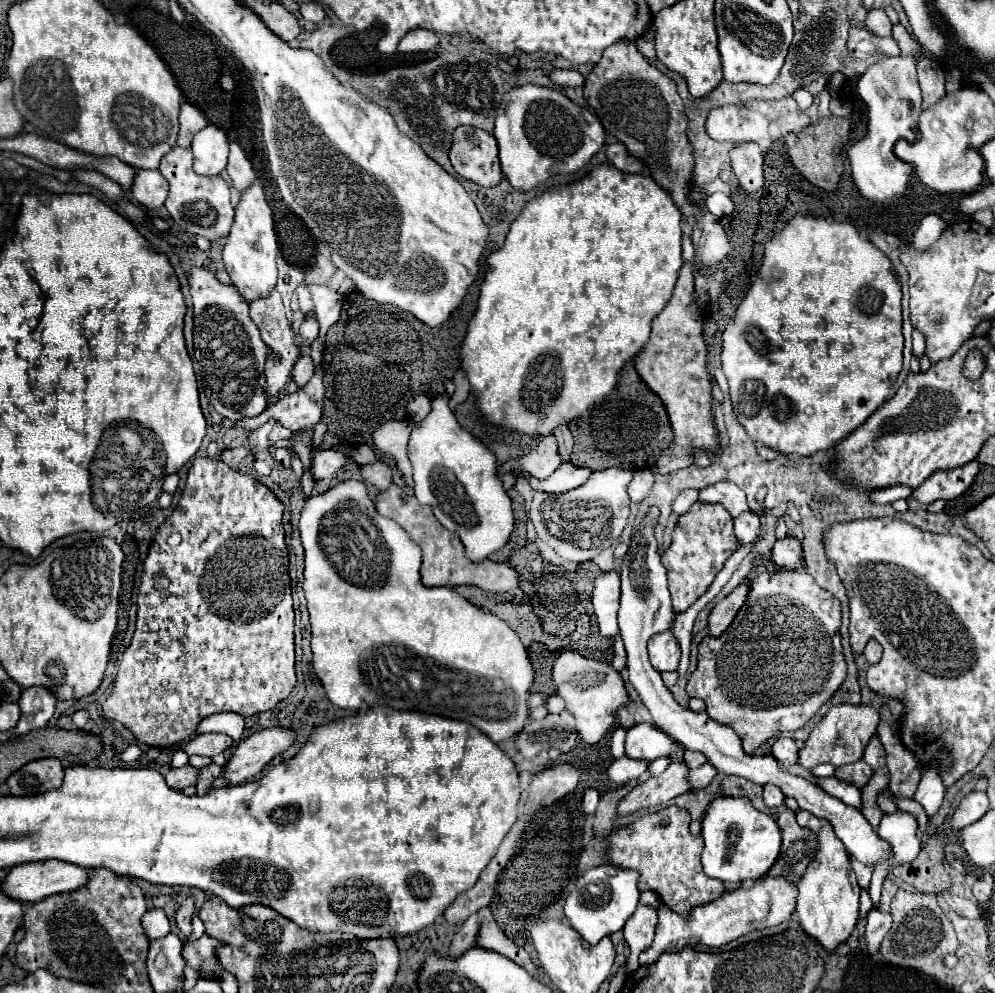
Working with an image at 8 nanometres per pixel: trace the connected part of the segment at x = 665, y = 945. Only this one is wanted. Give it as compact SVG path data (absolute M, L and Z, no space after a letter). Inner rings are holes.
M787 876L777 878L763 878L753 882L751 888L739 888L735 892L725 892L717 902L709 902L705 906L699 906L691 910L687 918L675 914L667 906L661 906L657 910L657 932L655 940L649 948L645 948L639 954L639 964L647 966L653 964L663 952L679 952L687 944L705 944L711 948L719 948L731 940L737 940L743 934L765 930L771 926L777 926L781 922L791 920L795 912L795 894L797 894L797 882L789 880ZM645 958L645 960L643 960Z

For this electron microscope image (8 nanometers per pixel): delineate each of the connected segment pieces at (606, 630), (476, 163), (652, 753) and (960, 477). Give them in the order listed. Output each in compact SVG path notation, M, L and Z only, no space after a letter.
M617 570L603 572L595 578L591 602L595 608L597 620L599 620L599 630L607 638L613 638L619 632L619 628L617 628L619 596L621 596L621 582L619 582Z
M459 126L453 134L449 158L459 176L479 186L497 186L503 178L497 156L497 140L485 130Z
M635 724L627 730L625 754L635 760L655 760L659 756L673 756L677 752L677 744L653 724Z
M973 460L961 468L935 472L929 476L929 480L925 480L925 484L921 484L921 488L913 490L913 498L923 504L931 504L935 500L955 500L971 486L977 470L979 462Z

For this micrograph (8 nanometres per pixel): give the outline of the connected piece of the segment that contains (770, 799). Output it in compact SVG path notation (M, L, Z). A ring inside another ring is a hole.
M765 784L763 786L763 798L765 798L765 804L767 806L773 806L773 808L783 808L783 792L781 788L777 788L775 784Z

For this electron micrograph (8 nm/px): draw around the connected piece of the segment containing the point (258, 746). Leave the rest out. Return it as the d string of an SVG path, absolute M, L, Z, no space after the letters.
M267 728L255 732L247 740L239 742L233 756L223 768L223 780L229 786L237 786L255 778L265 768L265 764L269 764L289 746L293 746L293 742L295 734L285 728Z

